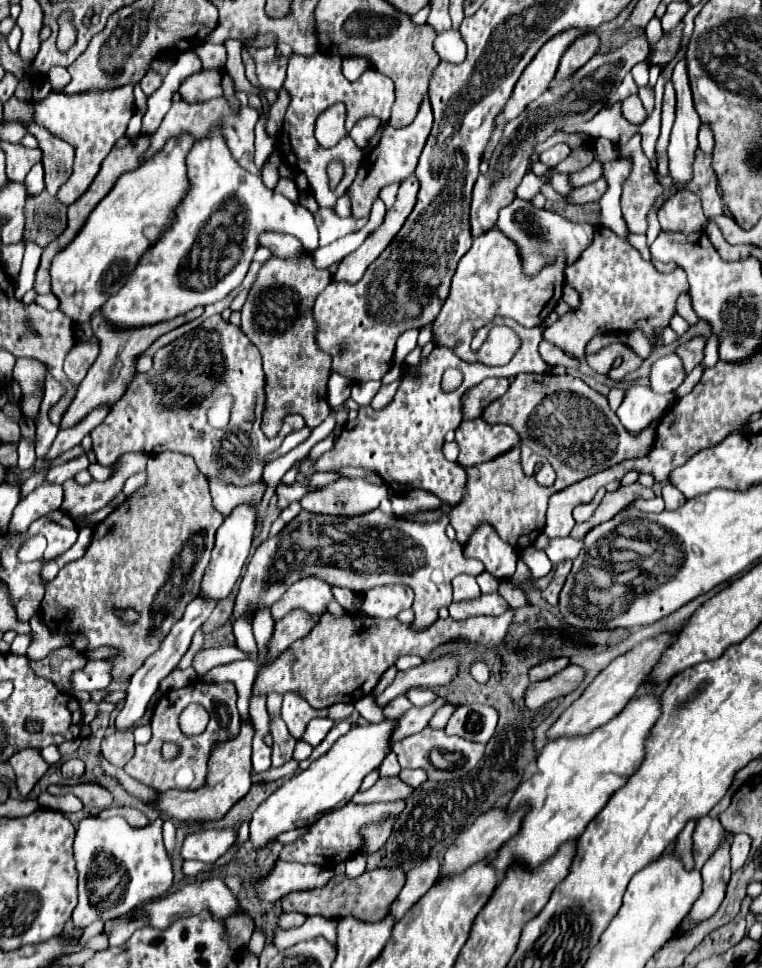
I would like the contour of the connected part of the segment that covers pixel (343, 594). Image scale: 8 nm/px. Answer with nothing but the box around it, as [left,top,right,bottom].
[332,586,364,612]

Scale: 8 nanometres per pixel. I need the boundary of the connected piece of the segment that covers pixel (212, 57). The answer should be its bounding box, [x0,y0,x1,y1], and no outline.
[194,44,226,68]

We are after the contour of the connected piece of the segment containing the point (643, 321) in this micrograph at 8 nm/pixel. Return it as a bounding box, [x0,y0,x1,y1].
[542,224,688,358]

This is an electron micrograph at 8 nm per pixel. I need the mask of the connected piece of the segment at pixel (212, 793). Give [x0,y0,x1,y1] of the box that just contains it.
[148,720,254,822]

